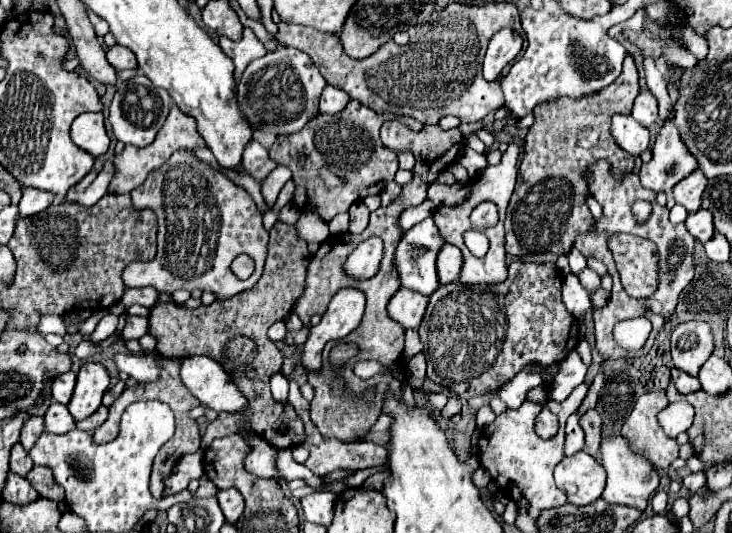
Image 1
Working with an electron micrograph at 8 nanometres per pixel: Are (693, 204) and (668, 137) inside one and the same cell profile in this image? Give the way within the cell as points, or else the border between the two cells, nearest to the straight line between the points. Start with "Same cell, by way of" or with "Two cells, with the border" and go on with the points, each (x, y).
Two cells, with the border (673, 192), (676, 183), (679, 183), (684, 177), (687, 177), (699, 168)

